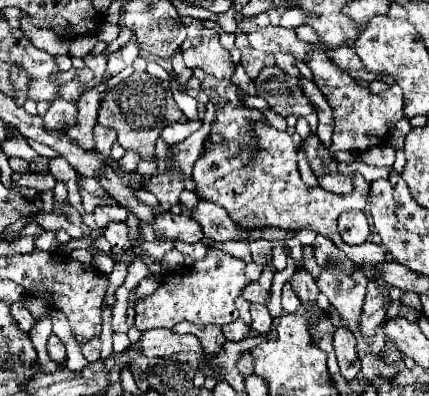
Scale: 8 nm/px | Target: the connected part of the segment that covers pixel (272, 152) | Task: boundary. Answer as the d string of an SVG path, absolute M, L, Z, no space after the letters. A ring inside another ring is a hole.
M256 122L254 132L260 140L260 150L254 154L236 156L236 146L228 142L226 146L214 144L210 150L204 150L202 156L194 164L192 178L198 184L196 194L208 202L222 206L230 218L238 226L248 228L282 228L282 230L302 230L310 228L314 232L324 234L334 245L343 251L348 258L357 264L365 262L383 263L387 260L387 250L372 242L358 246L344 243L338 234L338 216L350 208L364 208L366 198L370 194L370 184L364 180L360 172L352 176L352 192L348 194L333 194L326 192L320 186L306 186L300 178L296 166L296 146L286 132L278 132L270 124Z

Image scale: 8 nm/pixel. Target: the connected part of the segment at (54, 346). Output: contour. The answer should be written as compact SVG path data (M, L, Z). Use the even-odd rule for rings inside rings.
M51 334L47 343L47 352L51 360L59 363L66 358L66 349L61 340L55 335Z

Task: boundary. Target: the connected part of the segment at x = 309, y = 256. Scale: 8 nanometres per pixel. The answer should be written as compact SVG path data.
M304 246L304 260L302 260L302 266L304 266L304 270L308 270L314 278L318 278L320 276L320 268L316 266L316 262L314 262L314 254L312 254L312 248L310 246Z

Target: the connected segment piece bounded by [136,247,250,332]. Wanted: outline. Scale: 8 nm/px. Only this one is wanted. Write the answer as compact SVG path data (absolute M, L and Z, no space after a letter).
M209 247L206 258L196 262L186 276L166 278L154 294L150 294L146 298L140 298L136 302L136 328L140 332L146 332L146 330L154 330L154 328L174 328L180 322L194 322L198 326L208 326L208 324L224 326L224 324L230 324L230 322L238 320L238 310L234 306L234 300L238 296L242 296L242 290L250 284L250 280L244 274L244 266L246 266L244 260L236 260L234 256L222 250Z

